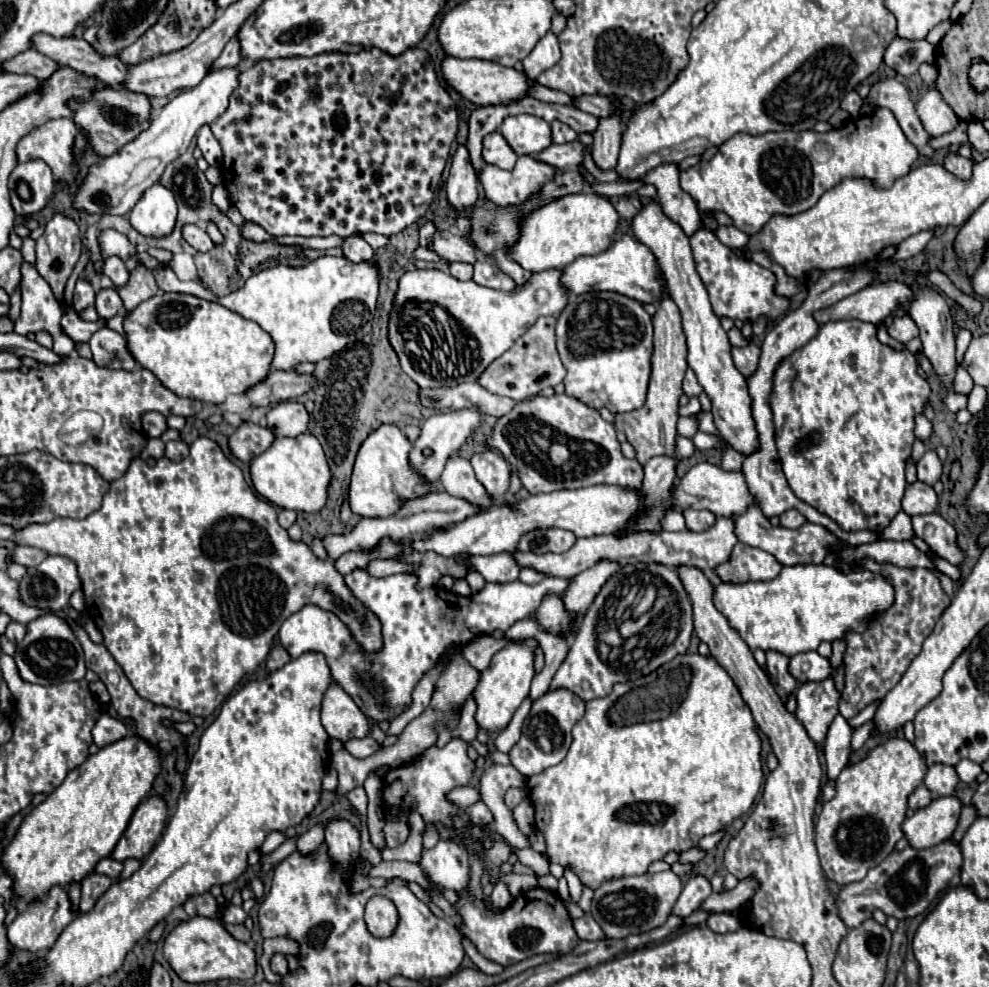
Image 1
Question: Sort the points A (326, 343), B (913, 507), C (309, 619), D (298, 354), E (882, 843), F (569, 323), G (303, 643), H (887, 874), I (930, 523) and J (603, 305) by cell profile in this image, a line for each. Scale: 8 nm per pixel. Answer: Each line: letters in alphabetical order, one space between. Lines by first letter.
A D
B
C G
E
F J
H
I

